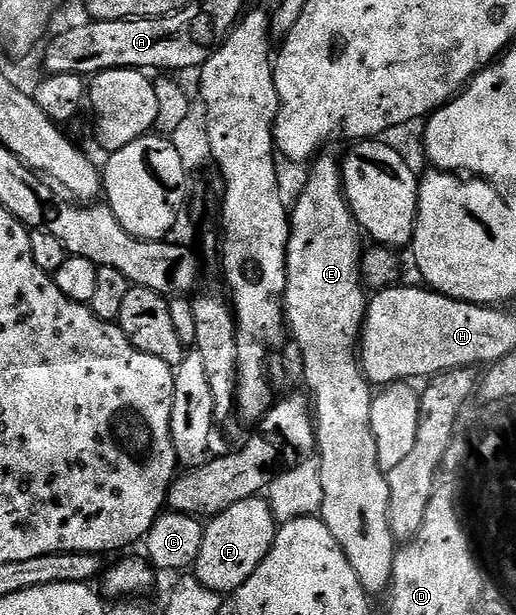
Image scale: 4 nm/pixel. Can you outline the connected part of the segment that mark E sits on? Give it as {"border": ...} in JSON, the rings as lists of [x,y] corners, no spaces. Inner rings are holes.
{"border":[[[321,155],[312,162],[313,170],[309,173],[309,178],[305,181],[305,186],[301,189],[301,194],[297,197],[297,202],[291,205],[291,220],[289,223],[289,246],[287,247],[287,291],[285,292],[285,319],[288,332],[291,337],[297,340],[297,349],[301,352],[301,365],[305,368],[305,385],[308,396],[311,398],[311,408],[317,426],[317,448],[316,456],[319,458],[321,479],[322,479],[322,505],[319,512],[321,522],[335,535],[335,543],[347,555],[347,563],[355,571],[359,583],[365,589],[366,594],[373,593],[384,594],[390,583],[393,581],[393,560],[395,558],[395,542],[391,523],[389,522],[389,479],[387,473],[380,469],[377,462],[376,445],[373,438],[371,427],[371,409],[372,401],[375,396],[369,381],[362,373],[359,364],[359,338],[361,336],[361,327],[365,323],[365,310],[367,308],[367,286],[363,280],[361,263],[363,260],[363,248],[361,249],[361,237],[363,230],[357,221],[353,218],[353,213],[349,210],[349,204],[345,198],[345,190],[341,188],[341,166],[338,158],[325,157]]]}

